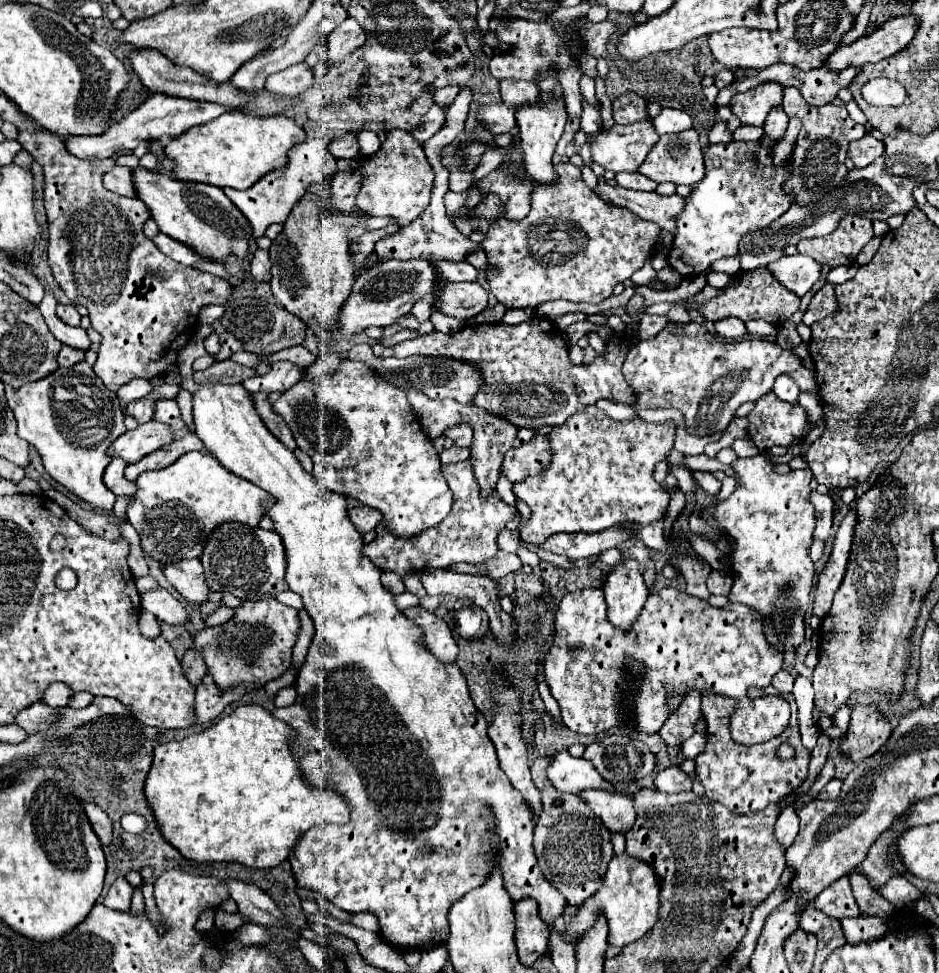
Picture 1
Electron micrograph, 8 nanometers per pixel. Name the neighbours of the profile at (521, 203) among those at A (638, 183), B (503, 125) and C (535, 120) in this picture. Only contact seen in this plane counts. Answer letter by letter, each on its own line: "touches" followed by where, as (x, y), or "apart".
A: apart
B: apart
C: touches (526, 173)

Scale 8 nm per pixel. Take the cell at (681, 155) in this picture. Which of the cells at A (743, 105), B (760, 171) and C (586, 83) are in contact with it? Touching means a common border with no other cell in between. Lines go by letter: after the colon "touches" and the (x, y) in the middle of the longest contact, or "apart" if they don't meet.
A: apart
B: touches (704, 171)
C: apart

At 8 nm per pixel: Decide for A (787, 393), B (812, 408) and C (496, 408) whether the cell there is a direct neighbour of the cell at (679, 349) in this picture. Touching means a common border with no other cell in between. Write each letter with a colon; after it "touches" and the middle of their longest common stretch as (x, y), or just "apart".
A: touches (790, 378)
B: touches (808, 391)
C: touches (625, 378)

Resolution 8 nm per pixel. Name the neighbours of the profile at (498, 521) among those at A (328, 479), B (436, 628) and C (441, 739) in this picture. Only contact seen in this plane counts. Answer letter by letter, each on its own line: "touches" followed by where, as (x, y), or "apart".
A: touches (435, 524)
B: apart
C: touches (370, 559)

